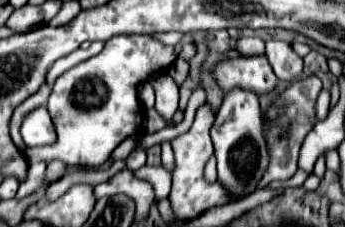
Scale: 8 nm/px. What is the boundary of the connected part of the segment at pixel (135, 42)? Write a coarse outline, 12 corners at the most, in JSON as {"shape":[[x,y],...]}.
{"shape":[[115,36],[55,80],[27,162],[93,168],[141,132],[137,86],[173,48]]}

